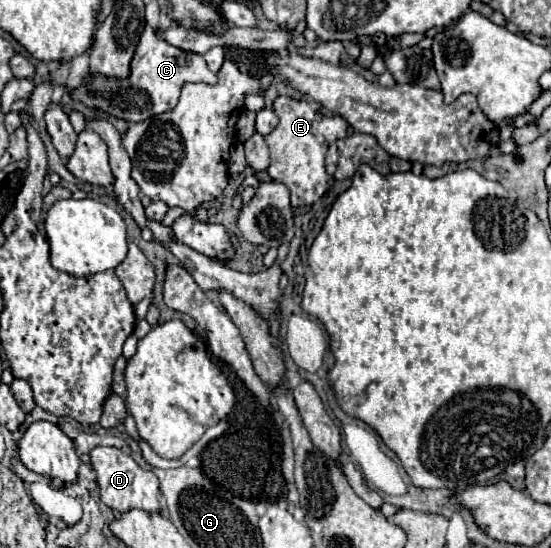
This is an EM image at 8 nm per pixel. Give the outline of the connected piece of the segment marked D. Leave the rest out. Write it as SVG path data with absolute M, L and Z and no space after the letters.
M93 448L91 450L91 464L97 472L97 484L101 492L101 502L109 506L117 514L125 514L133 508L141 508L145 512L161 512L165 502L159 492L159 480L153 470L143 470L129 454L117 448Z

